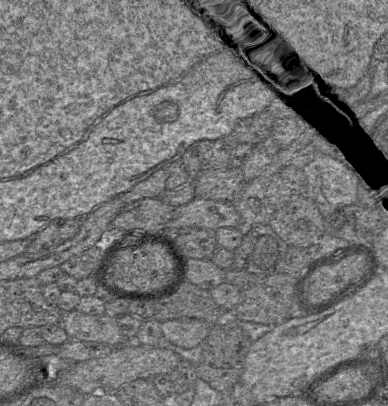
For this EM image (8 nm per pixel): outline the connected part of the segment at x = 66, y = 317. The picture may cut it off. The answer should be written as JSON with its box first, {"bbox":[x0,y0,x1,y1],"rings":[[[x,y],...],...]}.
{"bbox":[59,309,129,346],"rings":[[[77,309],[63,312],[59,323],[69,340],[105,343],[121,346],[129,342],[121,332],[117,318],[103,315],[89,315]]]}

